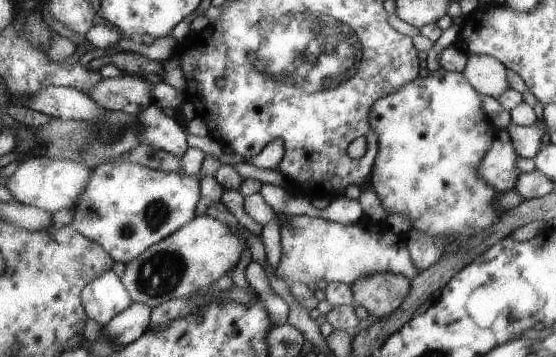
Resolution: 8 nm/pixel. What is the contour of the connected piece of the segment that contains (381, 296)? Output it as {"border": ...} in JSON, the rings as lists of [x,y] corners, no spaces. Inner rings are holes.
{"border":[[[381,272],[356,281],[351,287],[353,305],[362,305],[371,317],[379,319],[400,307],[411,291],[412,280],[403,274]]]}

